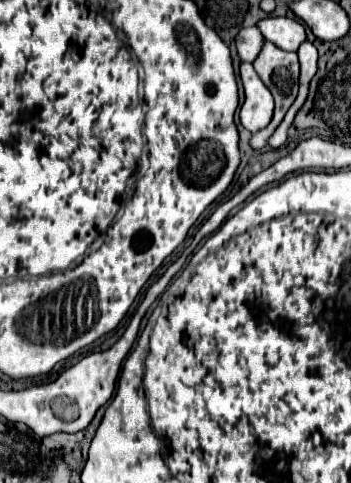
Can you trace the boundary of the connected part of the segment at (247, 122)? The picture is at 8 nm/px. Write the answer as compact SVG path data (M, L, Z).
M240 63L240 77L246 93L244 105L240 109L240 121L248 131L258 133L266 127L266 123L270 123L274 99L250 63Z

